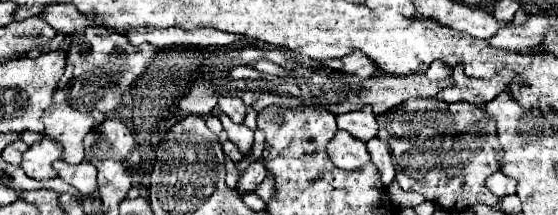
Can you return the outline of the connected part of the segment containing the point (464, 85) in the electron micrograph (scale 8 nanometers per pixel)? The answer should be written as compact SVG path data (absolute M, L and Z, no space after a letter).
M457 65L452 77L455 77L454 85L444 88L435 98L447 103L466 101L481 106L494 100L501 91L509 89L516 74L504 69L491 79L484 80L468 77L463 67Z

